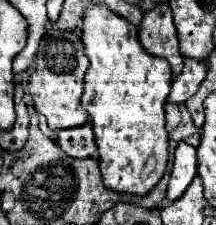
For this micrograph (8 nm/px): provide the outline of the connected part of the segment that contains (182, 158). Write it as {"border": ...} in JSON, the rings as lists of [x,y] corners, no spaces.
{"border":[[[180,142],[174,152],[174,166],[166,188],[166,198],[170,202],[178,200],[190,186],[194,176],[196,176],[196,148],[188,146],[186,142]]]}

